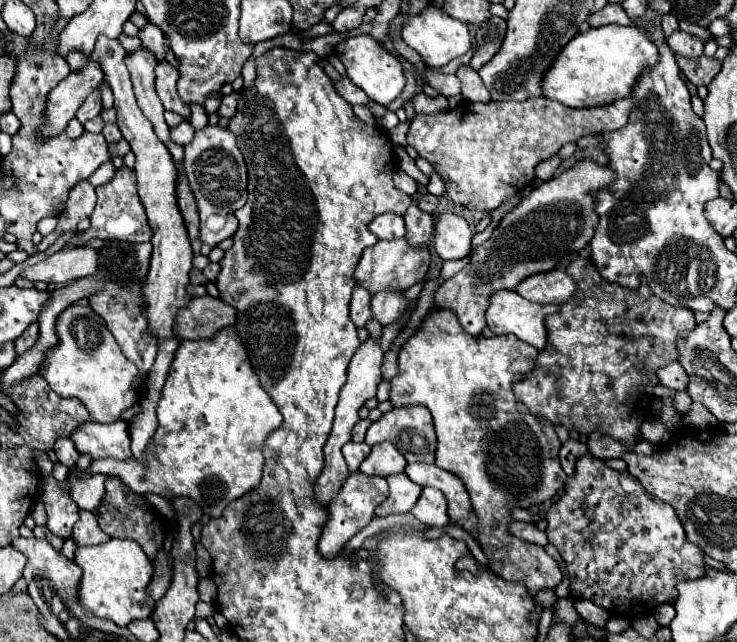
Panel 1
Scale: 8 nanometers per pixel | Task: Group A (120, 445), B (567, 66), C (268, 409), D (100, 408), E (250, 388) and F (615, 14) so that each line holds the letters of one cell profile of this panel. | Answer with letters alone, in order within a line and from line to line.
A
B
C E
D
F

